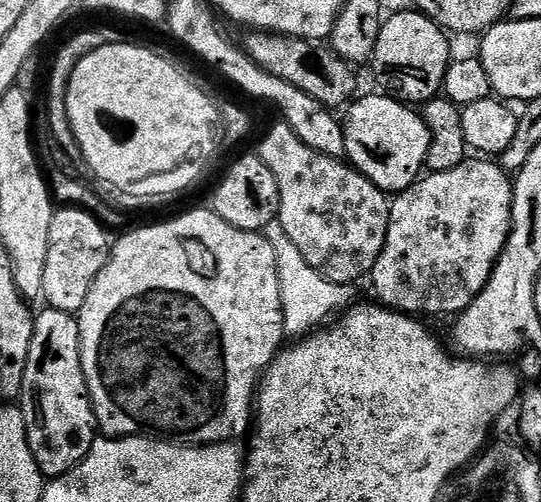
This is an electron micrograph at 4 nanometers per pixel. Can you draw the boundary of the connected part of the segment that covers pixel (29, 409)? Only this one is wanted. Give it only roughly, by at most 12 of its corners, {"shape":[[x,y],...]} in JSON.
{"shape":[[35,315],[19,401],[45,479],[96,443],[80,323]]}

